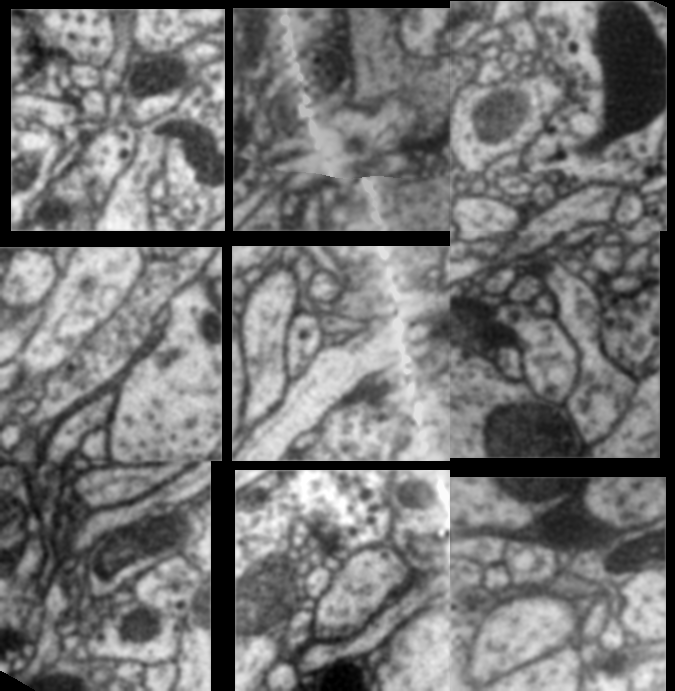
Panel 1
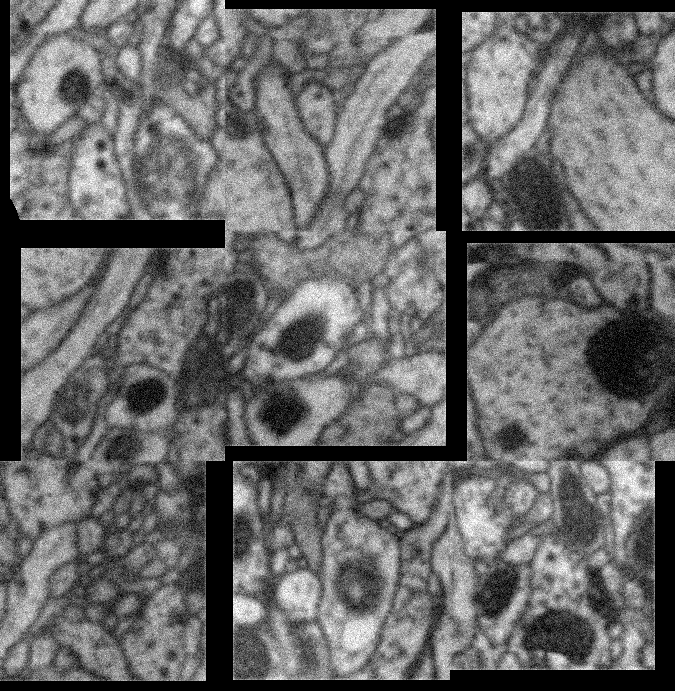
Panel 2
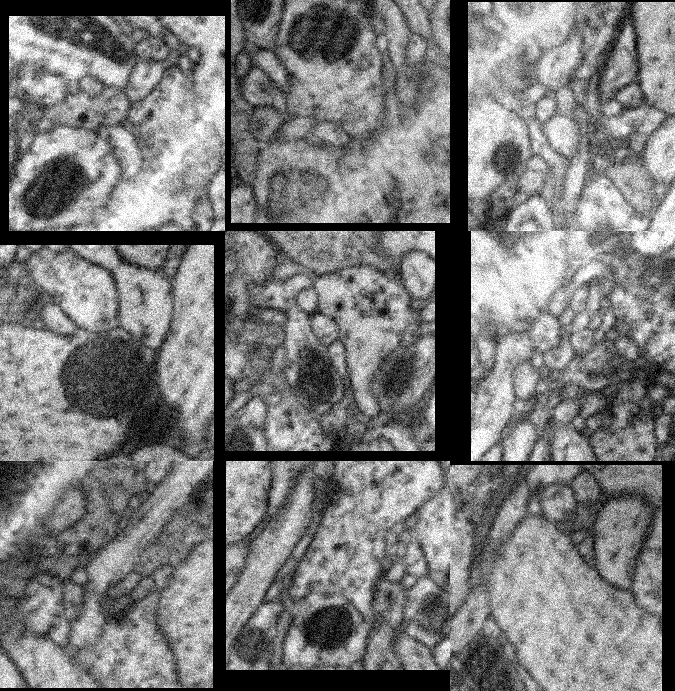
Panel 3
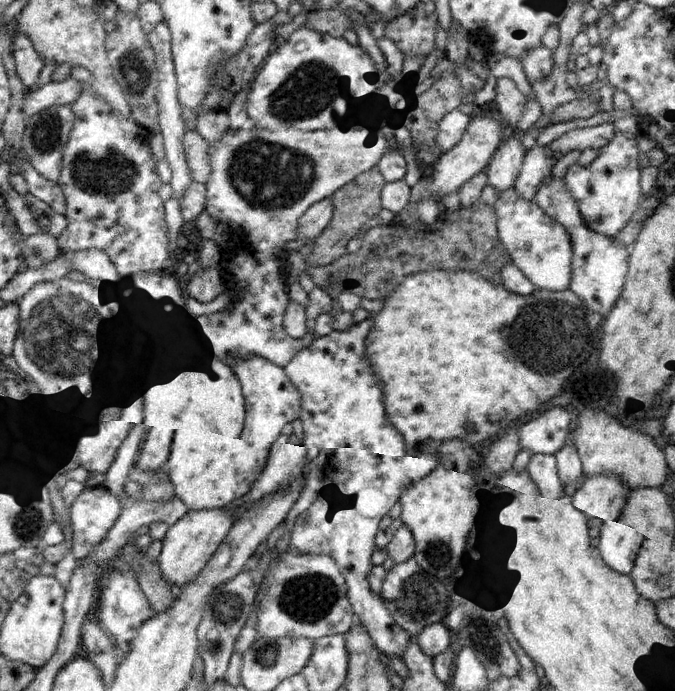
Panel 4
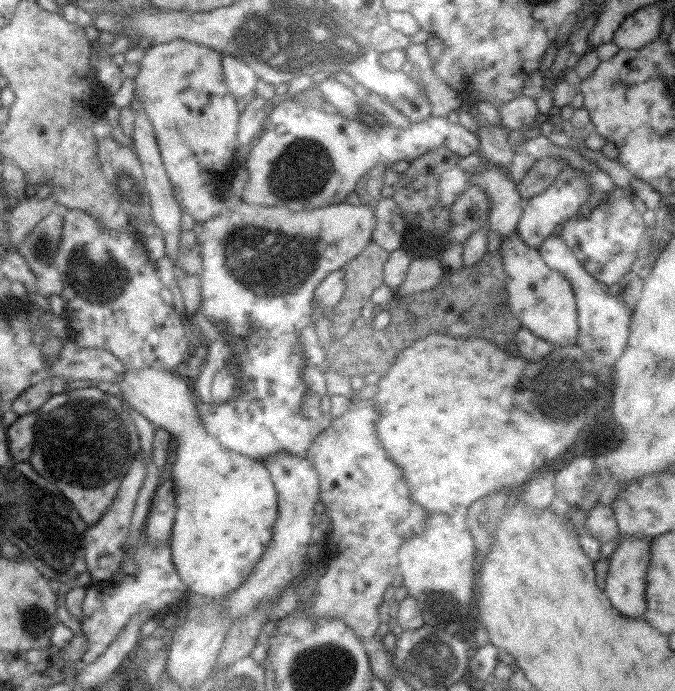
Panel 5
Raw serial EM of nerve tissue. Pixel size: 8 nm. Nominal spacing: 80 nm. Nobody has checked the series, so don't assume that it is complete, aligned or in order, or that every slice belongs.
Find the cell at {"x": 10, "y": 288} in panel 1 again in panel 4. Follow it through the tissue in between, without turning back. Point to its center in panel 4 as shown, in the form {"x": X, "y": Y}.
{"x": 2, "y": 328}

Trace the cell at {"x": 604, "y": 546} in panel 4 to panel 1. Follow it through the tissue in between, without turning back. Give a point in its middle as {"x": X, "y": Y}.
{"x": 518, "y": 632}

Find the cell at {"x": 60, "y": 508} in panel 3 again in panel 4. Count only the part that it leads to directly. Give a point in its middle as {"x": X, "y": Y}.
{"x": 312, "y": 224}

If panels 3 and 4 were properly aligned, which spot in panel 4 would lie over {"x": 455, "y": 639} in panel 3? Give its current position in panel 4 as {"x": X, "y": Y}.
{"x": 450, "y": 601}

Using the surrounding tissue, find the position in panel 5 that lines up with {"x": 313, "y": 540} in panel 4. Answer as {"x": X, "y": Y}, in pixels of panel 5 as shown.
{"x": 321, "y": 613}

